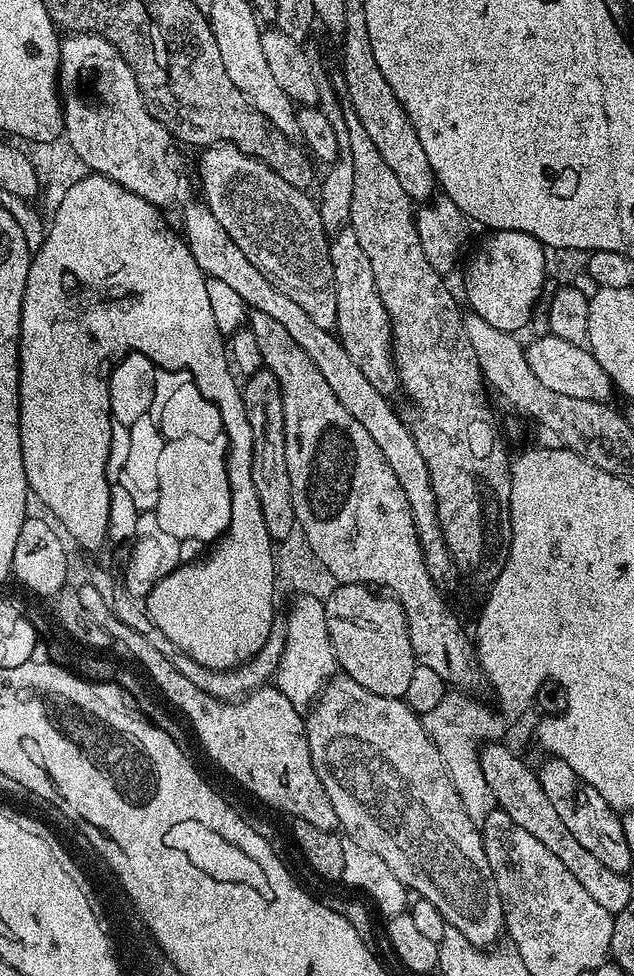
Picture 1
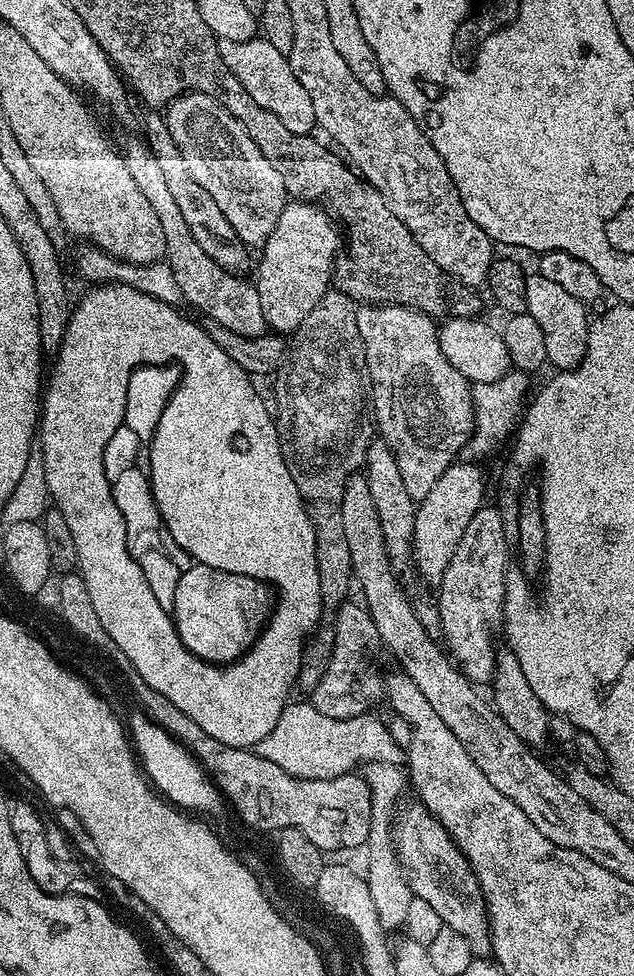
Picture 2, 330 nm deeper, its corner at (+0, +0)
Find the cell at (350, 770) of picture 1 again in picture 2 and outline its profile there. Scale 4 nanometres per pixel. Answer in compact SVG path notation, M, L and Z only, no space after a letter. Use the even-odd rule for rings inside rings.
M412 802L403 812L404 809L394 824L395 848L413 896L434 906L434 911L438 913L438 918L442 918L445 928L458 930L458 934L462 934L462 938L470 942L477 957L487 957L492 950L488 908L484 904L478 878L468 865L468 859L460 853L460 847L452 840L450 833L424 809L423 804Z

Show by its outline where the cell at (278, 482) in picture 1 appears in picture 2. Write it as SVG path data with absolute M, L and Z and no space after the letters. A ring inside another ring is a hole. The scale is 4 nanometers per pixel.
M293 199L285 203L282 214L278 218L278 226L270 234L270 238L259 249L260 261L255 261L256 277L254 283L258 290L258 302L262 302L262 314L265 325L276 334L292 334L300 327L300 323L318 306L318 302L330 291L332 270L336 267L336 257L342 248L342 236L331 216L318 204L307 200Z

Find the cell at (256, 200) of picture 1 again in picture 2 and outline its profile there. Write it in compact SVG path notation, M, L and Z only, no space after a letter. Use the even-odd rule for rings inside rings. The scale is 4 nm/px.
M188 92L166 105L163 113L170 138L178 142L182 159L190 174L214 202L218 202L226 222L234 226L234 234L246 246L263 246L286 203L284 183L278 170L262 158L262 150L254 146L254 138L214 98L201 92Z

